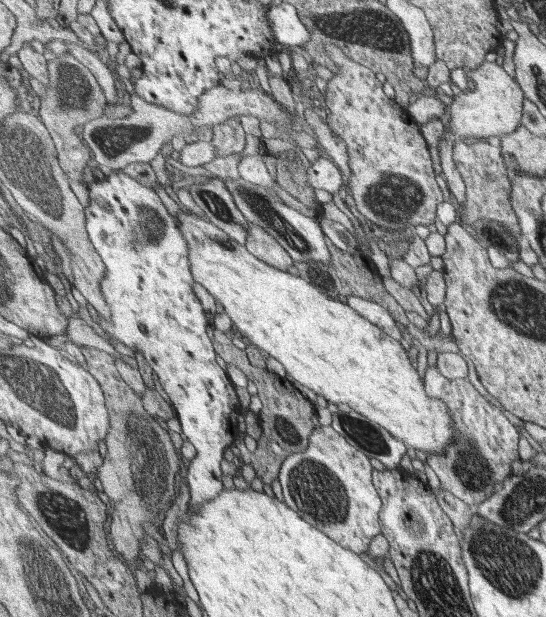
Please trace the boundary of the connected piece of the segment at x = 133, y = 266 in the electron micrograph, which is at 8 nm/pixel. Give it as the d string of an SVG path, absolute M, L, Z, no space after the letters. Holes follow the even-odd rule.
M120 171L118 174L110 174L110 177L107 177L104 181L94 180L94 182L91 183L90 192L91 201L89 207L86 209L86 216L88 217L87 231L92 237L91 241L103 256L103 261L107 264L107 269L109 270L108 280L105 281L105 295L106 299L108 299L108 303L110 303L110 307L112 307L112 313L114 313L112 320L108 320L108 318L100 315L101 327L110 333L112 338L119 340L128 348L140 353L140 355L148 361L158 374L161 385L171 398L172 404L175 406L177 417L180 419L181 425L183 426L184 437L197 448L197 456L186 463L187 480L192 495L191 507L192 510L196 510L196 508L204 506L206 502L214 500L214 498L225 492L224 479L222 479L222 477L224 477L222 472L222 461L224 461L226 449L234 445L238 435L240 435L240 431L238 430L238 417L240 417L241 406L238 391L236 391L236 387L234 387L234 383L232 379L230 379L228 371L218 363L219 356L218 353L216 353L216 349L214 349L214 341L212 341L212 337L210 337L210 333L208 333L208 329L210 329L210 319L208 319L206 307L204 307L204 303L198 299L198 295L196 295L196 291L194 291L194 283L197 282L197 279L193 273L193 262L190 260L190 243L181 232L178 219L176 219L174 215L170 215L168 207L164 205L162 197L158 195L154 187L138 181L130 174ZM97 198L103 198L106 201L106 206L109 211L104 211L104 209L98 205L96 202Z

